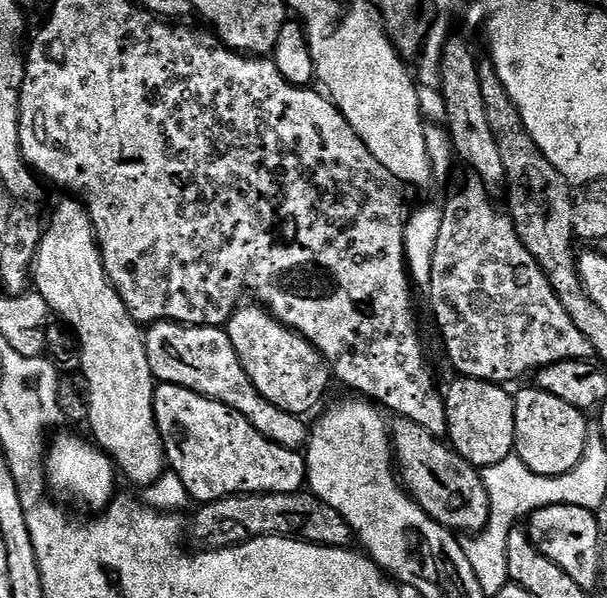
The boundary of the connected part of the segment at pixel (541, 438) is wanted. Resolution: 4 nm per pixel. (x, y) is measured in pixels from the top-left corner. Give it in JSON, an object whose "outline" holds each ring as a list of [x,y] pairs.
{"outline":[[[536,388],[516,391],[515,404],[515,447],[516,457],[527,469],[539,476],[559,476],[571,472],[585,451],[589,439],[590,419],[586,411],[559,400]]]}

